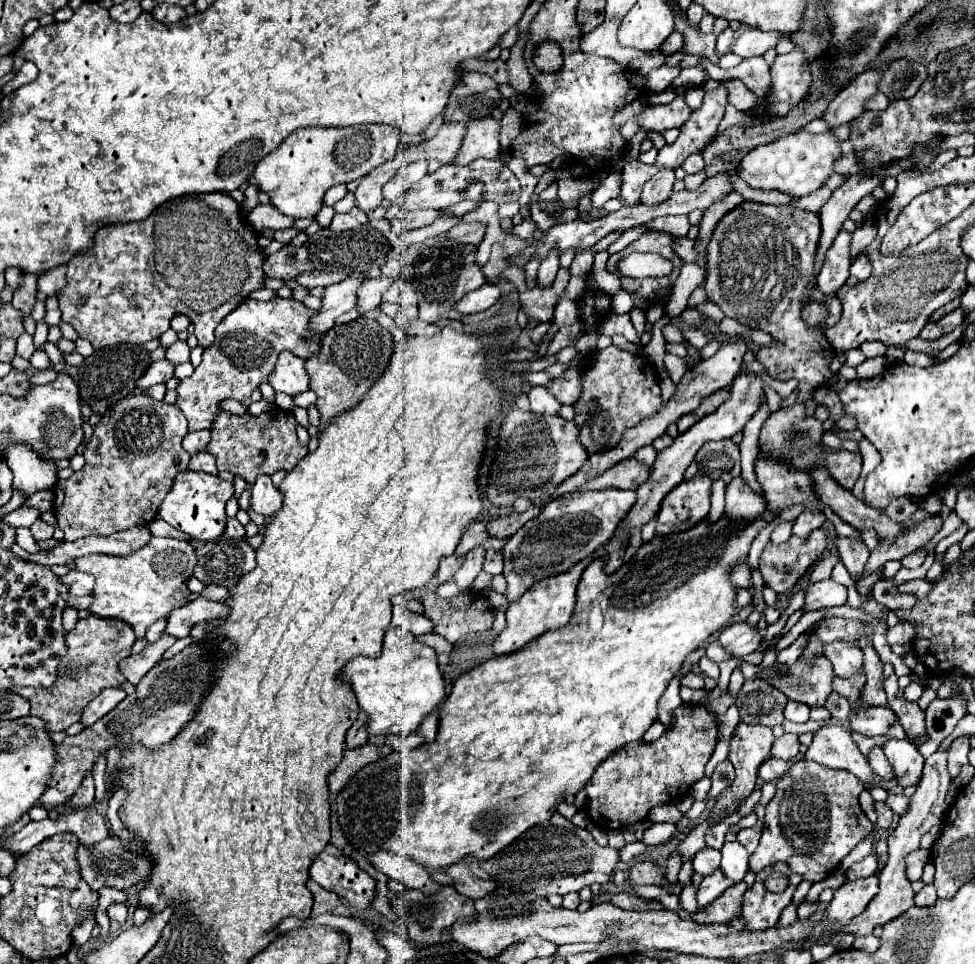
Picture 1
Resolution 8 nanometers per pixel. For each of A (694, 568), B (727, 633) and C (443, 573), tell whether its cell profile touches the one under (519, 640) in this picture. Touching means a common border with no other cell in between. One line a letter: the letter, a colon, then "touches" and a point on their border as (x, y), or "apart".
A: touches (567, 621)
B: apart
C: apart

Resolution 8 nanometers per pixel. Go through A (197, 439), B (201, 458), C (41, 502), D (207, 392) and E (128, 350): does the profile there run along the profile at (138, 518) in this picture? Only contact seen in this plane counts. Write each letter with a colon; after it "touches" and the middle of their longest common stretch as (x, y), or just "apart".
A: touches (182, 446)
B: touches (187, 461)
C: touches (53, 499)
D: touches (184, 415)
E: touches (113, 405)

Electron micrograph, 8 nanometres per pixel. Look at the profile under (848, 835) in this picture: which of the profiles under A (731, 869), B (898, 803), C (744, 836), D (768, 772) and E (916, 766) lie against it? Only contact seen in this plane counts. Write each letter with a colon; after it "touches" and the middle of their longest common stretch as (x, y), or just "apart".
A: touches (748, 861)
B: apart
C: touches (761, 831)
D: touches (783, 774)
E: apart

